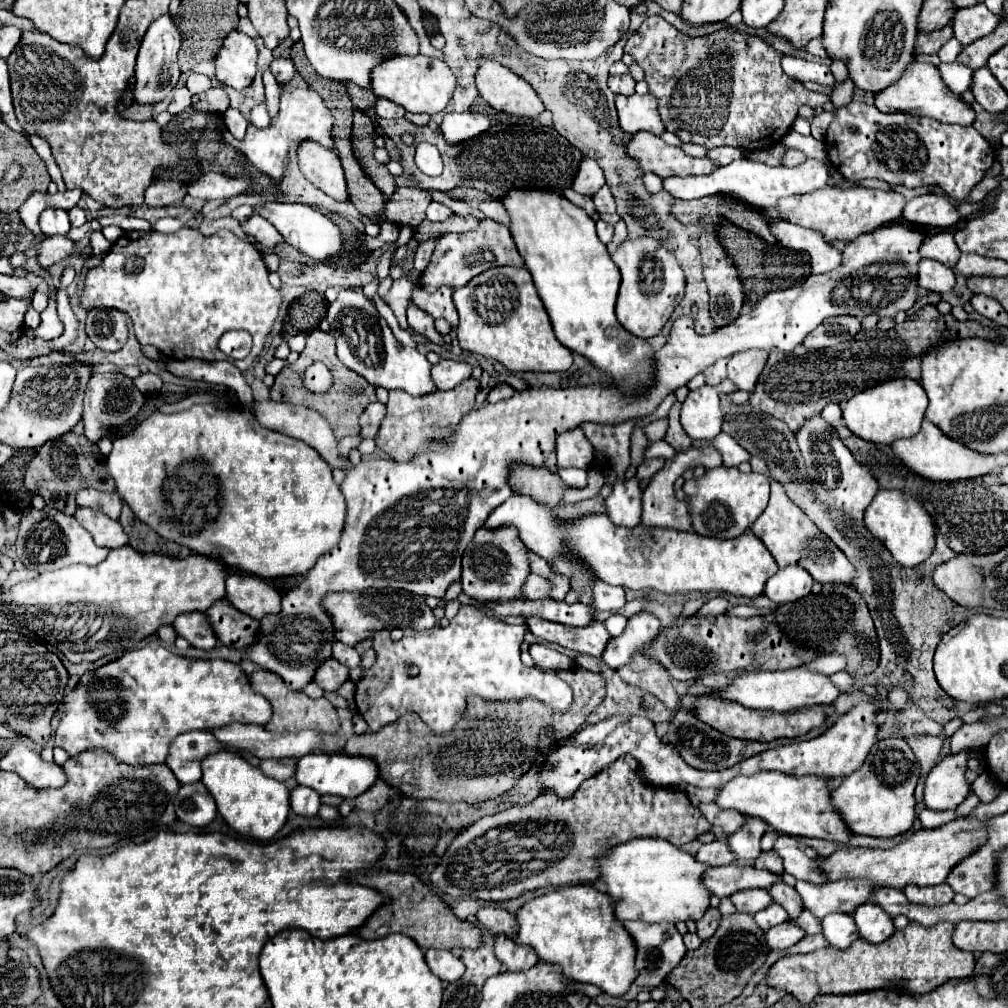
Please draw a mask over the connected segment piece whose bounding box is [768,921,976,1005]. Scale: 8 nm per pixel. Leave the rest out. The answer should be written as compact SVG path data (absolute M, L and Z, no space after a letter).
M942 921L934 927L908 923L906 929L896 931L890 939L872 945L856 939L848 949L824 947L804 955L790 955L776 961L768 971L768 985L784 989L794 995L802 1005L808 1005L822 993L864 993L870 989L894 989L910 995L920 995L936 989L950 979L968 977L974 971L974 953L962 951L952 943L954 923Z

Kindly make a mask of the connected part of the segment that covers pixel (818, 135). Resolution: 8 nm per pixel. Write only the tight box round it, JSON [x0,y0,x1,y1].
[811,111,835,141]

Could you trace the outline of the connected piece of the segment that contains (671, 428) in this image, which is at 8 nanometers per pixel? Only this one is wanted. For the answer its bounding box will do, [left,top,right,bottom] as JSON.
[664,403,692,449]

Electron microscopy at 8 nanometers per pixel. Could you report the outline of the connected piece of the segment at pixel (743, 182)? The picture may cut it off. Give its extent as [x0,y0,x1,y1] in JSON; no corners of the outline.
[664,157,828,207]

